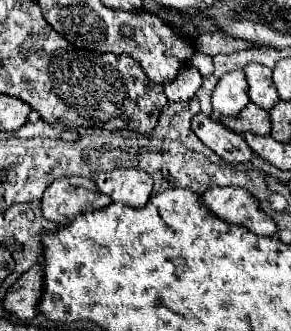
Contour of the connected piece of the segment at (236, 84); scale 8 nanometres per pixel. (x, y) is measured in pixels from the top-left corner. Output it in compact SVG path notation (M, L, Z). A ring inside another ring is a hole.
M232 71L222 75L212 95L212 107L216 115L234 117L236 113L240 113L250 103L244 71Z

